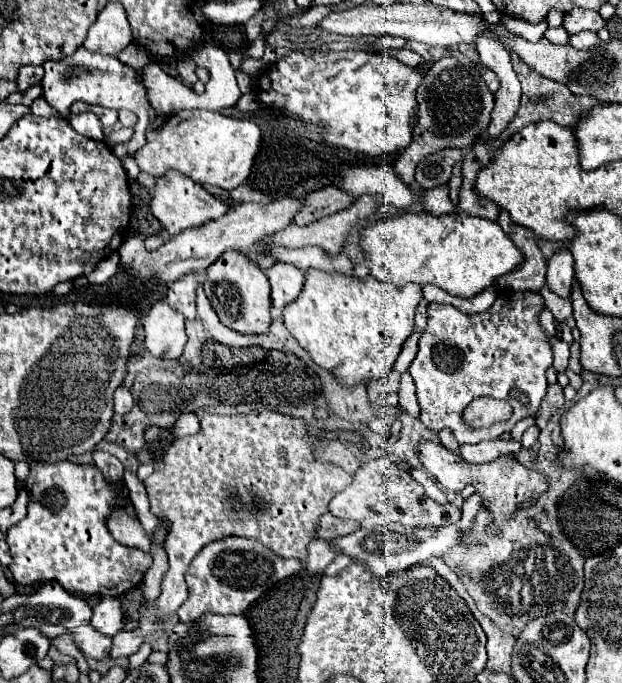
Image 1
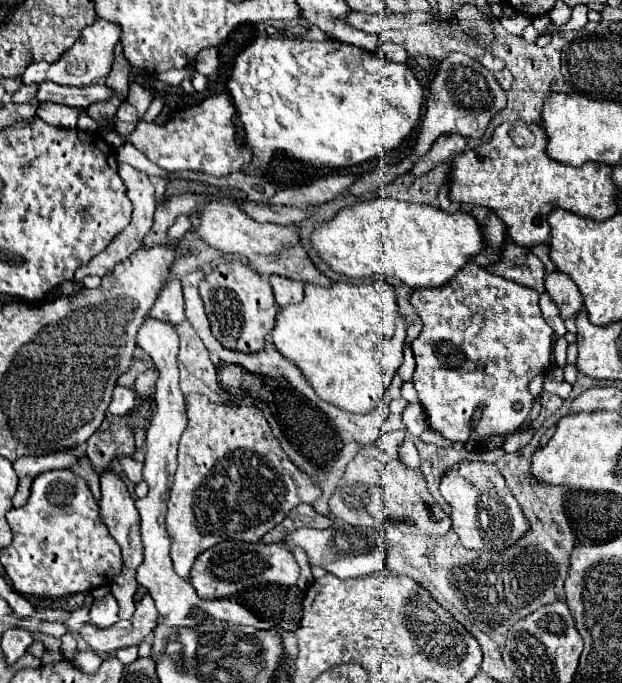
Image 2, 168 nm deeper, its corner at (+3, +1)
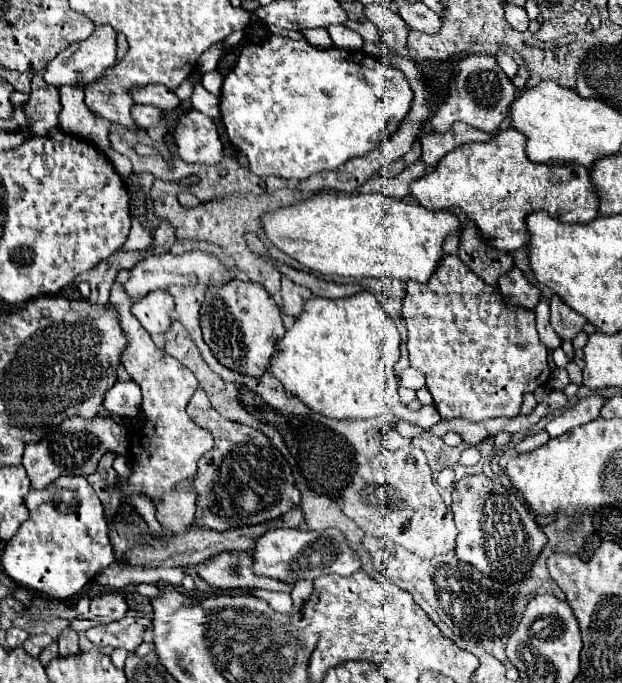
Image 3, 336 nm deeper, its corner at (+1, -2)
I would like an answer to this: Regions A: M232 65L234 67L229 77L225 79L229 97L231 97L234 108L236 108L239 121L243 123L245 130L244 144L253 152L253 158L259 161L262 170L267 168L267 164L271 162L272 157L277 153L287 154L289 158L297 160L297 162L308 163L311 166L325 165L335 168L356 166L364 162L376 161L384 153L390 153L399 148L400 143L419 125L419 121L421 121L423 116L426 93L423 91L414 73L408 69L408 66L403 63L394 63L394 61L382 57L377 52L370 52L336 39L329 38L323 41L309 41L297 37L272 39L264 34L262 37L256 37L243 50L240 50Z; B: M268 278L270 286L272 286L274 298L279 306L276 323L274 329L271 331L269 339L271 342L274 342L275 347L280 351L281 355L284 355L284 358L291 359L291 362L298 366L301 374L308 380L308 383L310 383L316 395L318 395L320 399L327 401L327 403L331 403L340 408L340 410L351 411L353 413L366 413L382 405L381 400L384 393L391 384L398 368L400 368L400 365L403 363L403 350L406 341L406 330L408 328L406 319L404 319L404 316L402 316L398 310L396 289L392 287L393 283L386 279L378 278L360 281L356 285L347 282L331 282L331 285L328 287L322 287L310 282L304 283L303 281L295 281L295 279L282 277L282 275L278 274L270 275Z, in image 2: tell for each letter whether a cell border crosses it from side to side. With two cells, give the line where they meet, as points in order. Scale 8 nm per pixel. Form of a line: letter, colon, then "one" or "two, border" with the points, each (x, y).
A: one
B: two, border (305, 283), (303, 297), (299, 302), (290, 303), (279, 308)

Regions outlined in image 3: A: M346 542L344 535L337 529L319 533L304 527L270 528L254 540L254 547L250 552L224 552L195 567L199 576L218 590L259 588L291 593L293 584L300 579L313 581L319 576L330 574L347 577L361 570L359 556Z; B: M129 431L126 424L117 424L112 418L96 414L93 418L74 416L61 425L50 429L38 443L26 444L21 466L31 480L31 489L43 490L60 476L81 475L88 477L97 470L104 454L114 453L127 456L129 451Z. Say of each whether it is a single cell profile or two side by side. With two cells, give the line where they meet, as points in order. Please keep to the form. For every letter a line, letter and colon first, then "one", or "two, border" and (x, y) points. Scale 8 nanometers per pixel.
A: two, border (250, 552), (252, 558), (251, 569), (255, 573), (292, 585)
B: one

